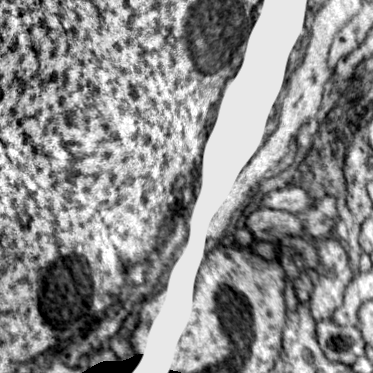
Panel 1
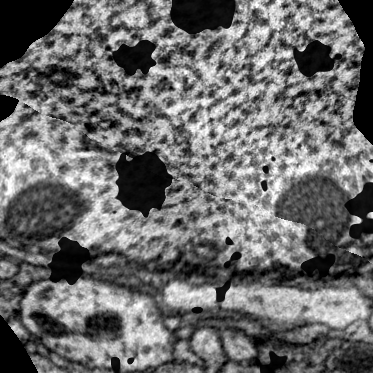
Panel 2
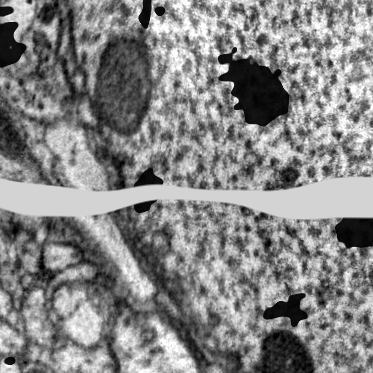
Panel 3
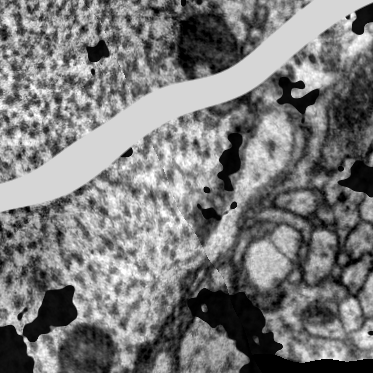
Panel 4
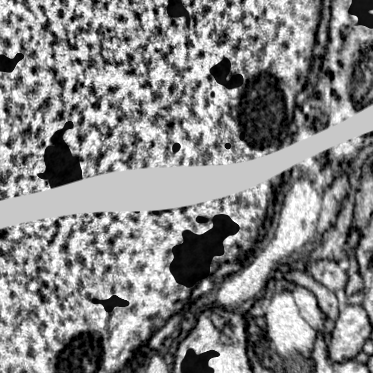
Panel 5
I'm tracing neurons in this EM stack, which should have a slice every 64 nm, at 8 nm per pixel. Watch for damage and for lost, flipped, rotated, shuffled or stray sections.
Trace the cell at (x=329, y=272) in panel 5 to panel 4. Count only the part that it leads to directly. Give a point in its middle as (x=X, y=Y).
(x=303, y=203)

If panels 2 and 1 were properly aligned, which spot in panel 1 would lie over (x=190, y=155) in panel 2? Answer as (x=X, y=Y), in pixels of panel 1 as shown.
(x=108, y=132)

